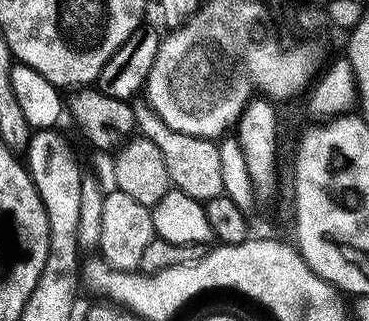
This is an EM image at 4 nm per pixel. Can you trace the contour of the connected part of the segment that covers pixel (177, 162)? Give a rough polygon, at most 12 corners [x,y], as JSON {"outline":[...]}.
{"outline":[[146,103],[142,139],[172,185],[204,202],[224,195],[220,145],[171,130]]}

